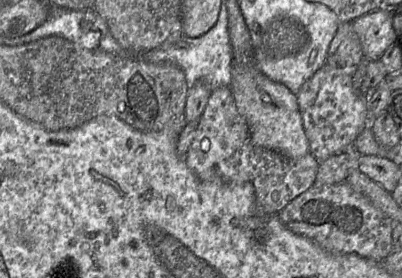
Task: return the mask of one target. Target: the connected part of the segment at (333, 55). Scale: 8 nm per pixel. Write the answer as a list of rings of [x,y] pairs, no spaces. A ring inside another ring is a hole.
[[[342,22],[330,43],[325,63],[353,75],[364,59],[359,37],[352,22]]]

